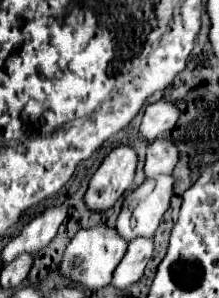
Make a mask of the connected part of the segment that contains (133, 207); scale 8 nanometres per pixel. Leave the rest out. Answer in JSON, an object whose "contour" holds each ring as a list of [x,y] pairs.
{"contour":[[[172,176],[146,178],[124,198],[122,212],[116,222],[116,230],[124,240],[130,242],[138,236],[154,236],[164,212],[170,206],[172,184]]]}

